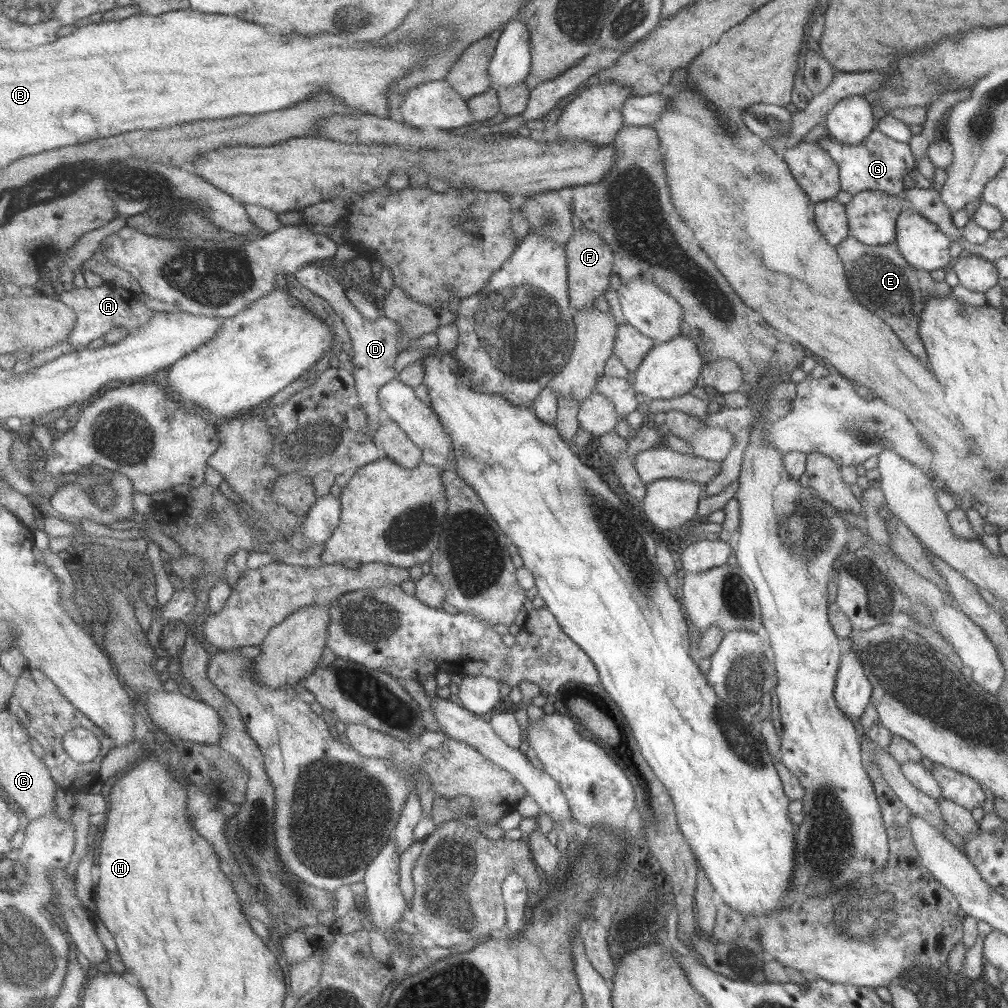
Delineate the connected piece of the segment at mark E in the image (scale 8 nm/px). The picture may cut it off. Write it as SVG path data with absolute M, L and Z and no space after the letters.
M847 235L834 247L845 270L848 288L855 300L866 310L877 314L882 322L891 328L901 344L905 345L905 350L929 368L925 348L917 333L919 314L931 296L943 298L952 292L952 288L944 280L935 282L928 270L919 270L911 266L901 256L895 243L869 246Z

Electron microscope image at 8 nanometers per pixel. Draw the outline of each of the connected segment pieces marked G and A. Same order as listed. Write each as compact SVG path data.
M871 129L865 138L852 145L839 142L831 135L820 136L818 145L838 166L840 190L849 192L851 195L862 190L876 190L900 197L904 190L905 174L909 174L916 168L916 160L909 145L893 140L885 134L881 134L877 129Z
M111 282L98 283L93 288L86 285L83 288L77 287L70 292L63 292L59 298L78 315L77 327L67 339L67 342L74 344L76 351L85 348L93 340L104 337L113 328L124 328L129 334L135 333L137 329L149 325L157 315L157 310L149 308L139 292L131 292L129 288Z

